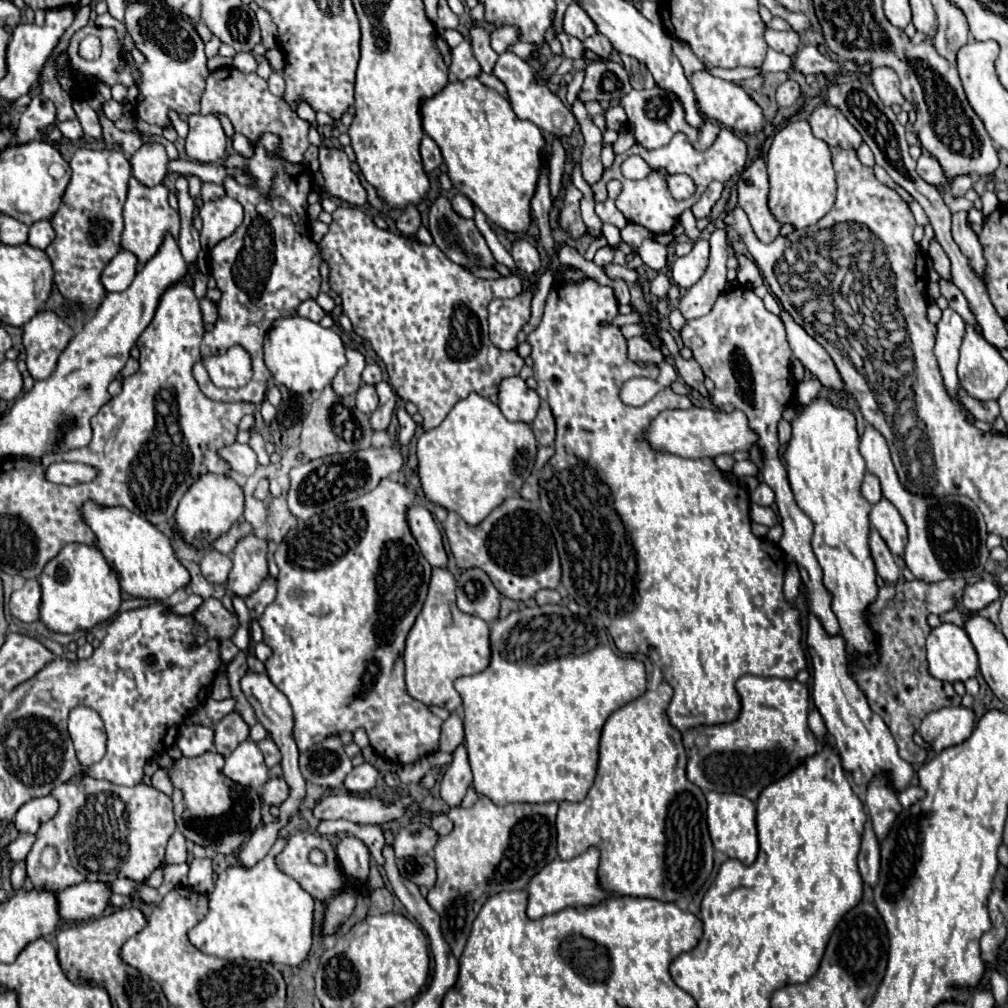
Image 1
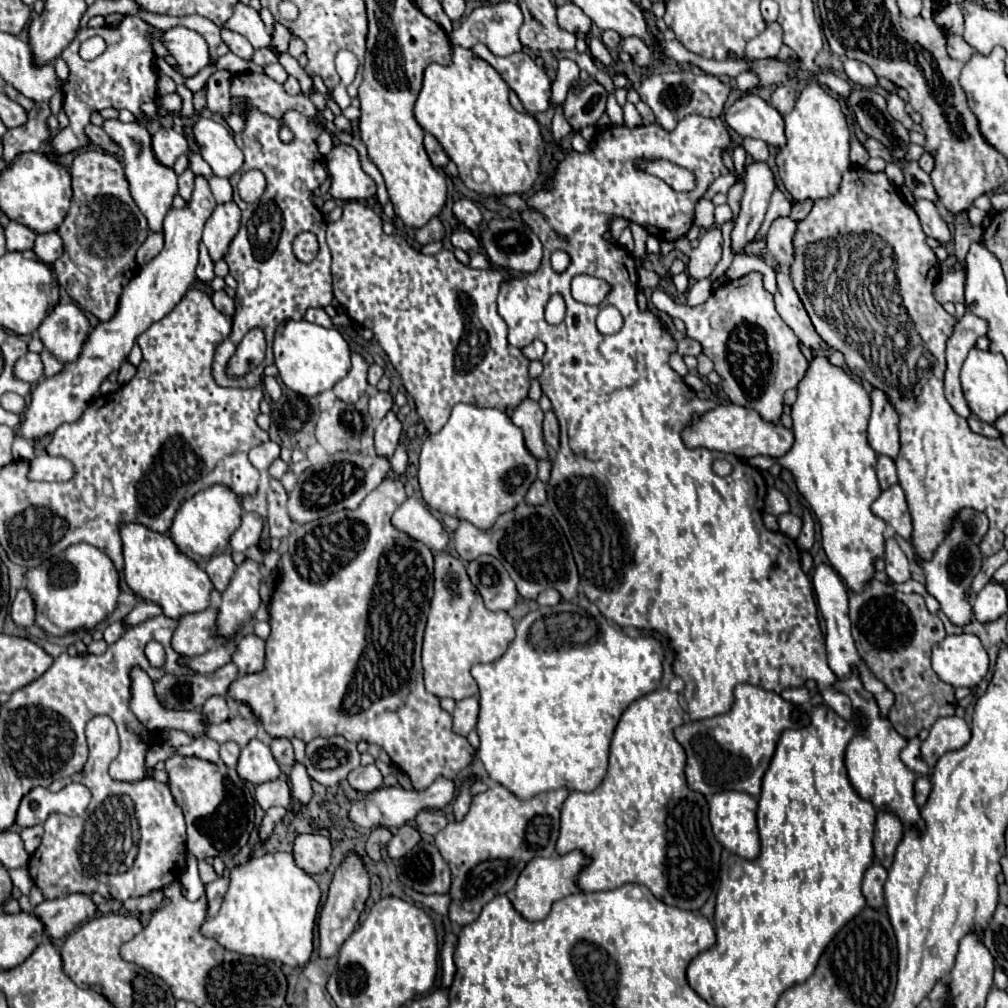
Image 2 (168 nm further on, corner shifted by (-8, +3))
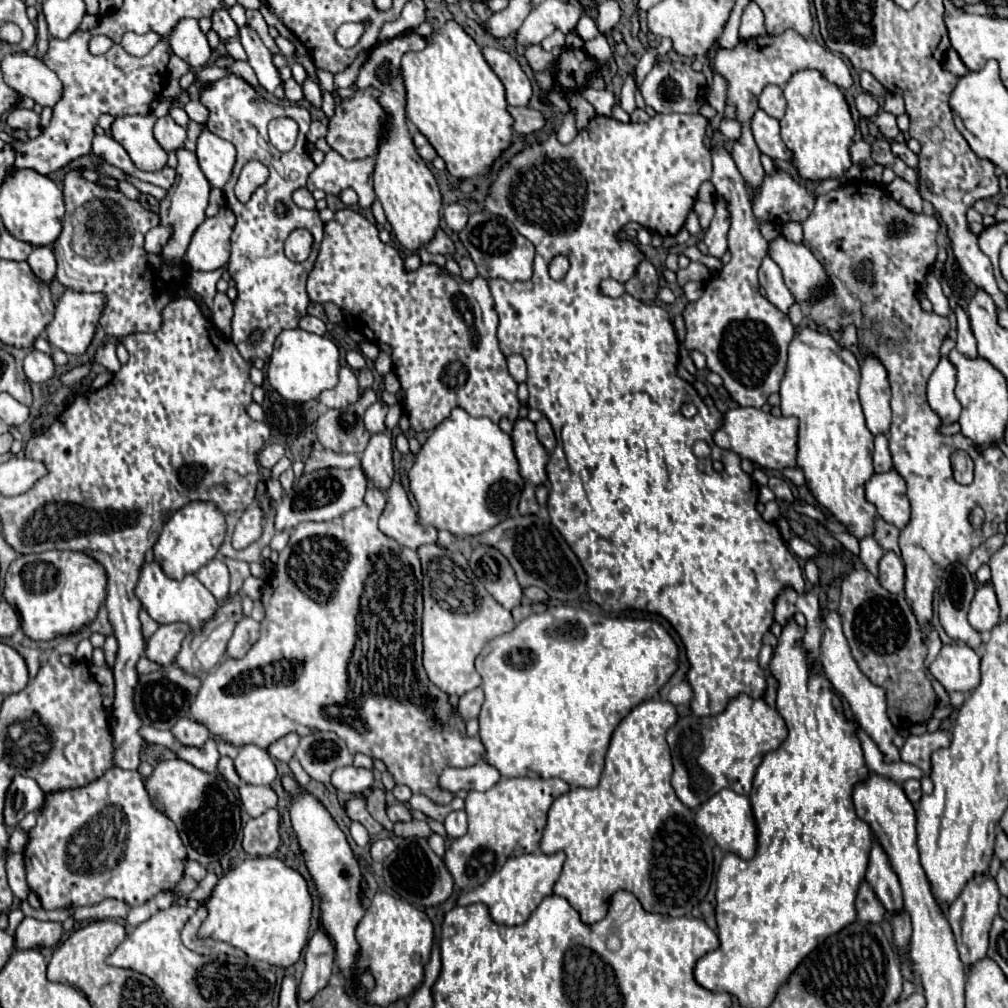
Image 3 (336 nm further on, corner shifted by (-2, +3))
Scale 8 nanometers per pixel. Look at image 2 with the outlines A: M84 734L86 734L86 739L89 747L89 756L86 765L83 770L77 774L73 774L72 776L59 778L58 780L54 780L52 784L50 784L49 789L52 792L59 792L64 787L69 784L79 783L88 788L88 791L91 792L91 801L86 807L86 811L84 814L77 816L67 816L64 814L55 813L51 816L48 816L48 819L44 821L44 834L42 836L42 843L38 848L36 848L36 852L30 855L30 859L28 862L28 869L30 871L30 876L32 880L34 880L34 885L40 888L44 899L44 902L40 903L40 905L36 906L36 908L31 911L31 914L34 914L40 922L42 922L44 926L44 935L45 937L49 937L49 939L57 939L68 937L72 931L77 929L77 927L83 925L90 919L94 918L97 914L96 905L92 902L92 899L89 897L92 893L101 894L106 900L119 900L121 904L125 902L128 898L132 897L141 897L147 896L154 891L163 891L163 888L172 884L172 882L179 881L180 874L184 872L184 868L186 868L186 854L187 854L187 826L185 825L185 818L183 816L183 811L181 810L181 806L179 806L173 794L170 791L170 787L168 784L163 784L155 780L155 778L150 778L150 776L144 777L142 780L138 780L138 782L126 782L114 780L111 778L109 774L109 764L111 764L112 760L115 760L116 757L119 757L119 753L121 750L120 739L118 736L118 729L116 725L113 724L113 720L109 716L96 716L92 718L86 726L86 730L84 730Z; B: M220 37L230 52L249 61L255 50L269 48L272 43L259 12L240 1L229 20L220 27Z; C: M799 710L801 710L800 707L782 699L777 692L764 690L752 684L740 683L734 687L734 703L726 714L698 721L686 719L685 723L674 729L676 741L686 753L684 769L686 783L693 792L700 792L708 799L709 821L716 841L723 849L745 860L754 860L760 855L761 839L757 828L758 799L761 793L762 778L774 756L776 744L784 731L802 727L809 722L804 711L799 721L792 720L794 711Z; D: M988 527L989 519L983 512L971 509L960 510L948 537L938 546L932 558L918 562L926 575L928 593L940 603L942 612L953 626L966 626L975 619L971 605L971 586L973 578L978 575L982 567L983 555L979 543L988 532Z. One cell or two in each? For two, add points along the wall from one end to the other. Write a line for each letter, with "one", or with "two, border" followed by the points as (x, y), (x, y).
A: two, border (89, 895), (86, 893), (70, 893), (51, 900), (45, 899)
B: two, border (225, 25), (243, 35), (255, 49)
C: two, border (708, 799), (718, 791), (736, 789), (746, 791), (757, 800)
D: one

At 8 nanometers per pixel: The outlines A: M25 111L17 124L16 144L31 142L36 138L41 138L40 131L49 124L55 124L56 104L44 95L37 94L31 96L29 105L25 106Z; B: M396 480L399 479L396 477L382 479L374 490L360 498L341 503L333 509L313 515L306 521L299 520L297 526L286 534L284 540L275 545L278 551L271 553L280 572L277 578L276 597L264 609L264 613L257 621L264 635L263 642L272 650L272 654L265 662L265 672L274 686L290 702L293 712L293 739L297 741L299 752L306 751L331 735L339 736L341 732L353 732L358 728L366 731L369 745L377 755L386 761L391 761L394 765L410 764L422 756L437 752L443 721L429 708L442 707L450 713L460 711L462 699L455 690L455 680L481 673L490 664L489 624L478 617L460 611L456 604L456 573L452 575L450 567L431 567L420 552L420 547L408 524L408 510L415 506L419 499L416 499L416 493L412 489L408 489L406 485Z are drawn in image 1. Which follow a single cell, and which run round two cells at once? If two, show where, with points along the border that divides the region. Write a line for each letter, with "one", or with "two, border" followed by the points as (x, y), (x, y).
A: one
B: two, border (433, 568), (430, 573), (426, 597), (405, 638), (402, 654), (405, 690), (428, 708)

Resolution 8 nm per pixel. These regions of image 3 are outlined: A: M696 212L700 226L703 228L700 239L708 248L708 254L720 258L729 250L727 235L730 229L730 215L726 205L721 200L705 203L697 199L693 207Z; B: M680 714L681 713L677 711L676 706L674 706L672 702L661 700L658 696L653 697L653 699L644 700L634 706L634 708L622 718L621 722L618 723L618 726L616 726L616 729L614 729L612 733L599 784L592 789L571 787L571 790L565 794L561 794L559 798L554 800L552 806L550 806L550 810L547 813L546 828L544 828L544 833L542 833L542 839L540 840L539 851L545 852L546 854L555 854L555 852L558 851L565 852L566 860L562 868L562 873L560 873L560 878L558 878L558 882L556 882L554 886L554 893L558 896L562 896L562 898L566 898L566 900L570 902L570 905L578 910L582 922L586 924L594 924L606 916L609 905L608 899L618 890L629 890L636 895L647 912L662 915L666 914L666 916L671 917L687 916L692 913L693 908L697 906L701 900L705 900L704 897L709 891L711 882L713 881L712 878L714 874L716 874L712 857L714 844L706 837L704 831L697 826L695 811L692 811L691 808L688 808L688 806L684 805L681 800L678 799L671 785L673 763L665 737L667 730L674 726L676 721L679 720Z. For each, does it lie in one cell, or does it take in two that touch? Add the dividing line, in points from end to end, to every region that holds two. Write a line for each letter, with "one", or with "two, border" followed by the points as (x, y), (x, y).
A: two, border (714, 202), (715, 212), (704, 231)
B: one

